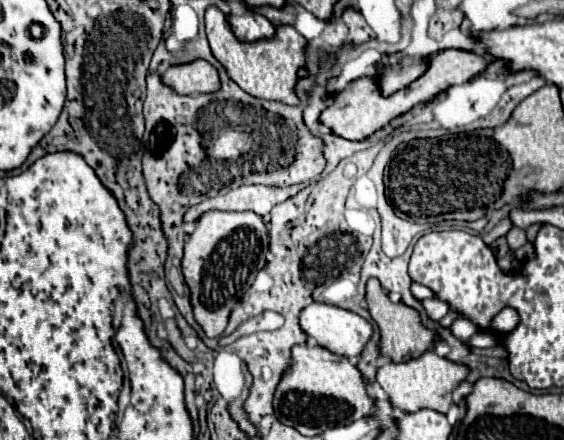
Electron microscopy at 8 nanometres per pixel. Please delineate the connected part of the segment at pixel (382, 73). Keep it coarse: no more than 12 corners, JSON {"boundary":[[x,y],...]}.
{"boundary":[[405,56],[375,70],[379,92],[391,96],[423,76],[425,56]]}

